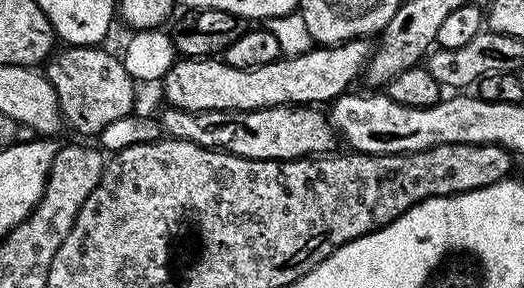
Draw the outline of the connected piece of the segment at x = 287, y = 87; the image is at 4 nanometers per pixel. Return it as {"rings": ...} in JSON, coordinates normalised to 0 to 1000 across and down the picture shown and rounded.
{"rings":[[[695,132],[689,139],[660,139],[656,153],[595,160],[582,184],[534,201],[513,215],[513,229],[490,229],[489,236],[437,229],[424,201],[397,201],[393,208],[342,201],[336,205],[334,226],[307,267],[311,333],[330,372],[344,375],[349,389],[366,389],[366,396],[384,389],[473,389],[492,375],[519,375],[521,368],[544,368],[546,361],[624,368],[656,330],[668,309],[662,302],[683,264],[687,274],[695,260],[710,177],[710,142]]]}

